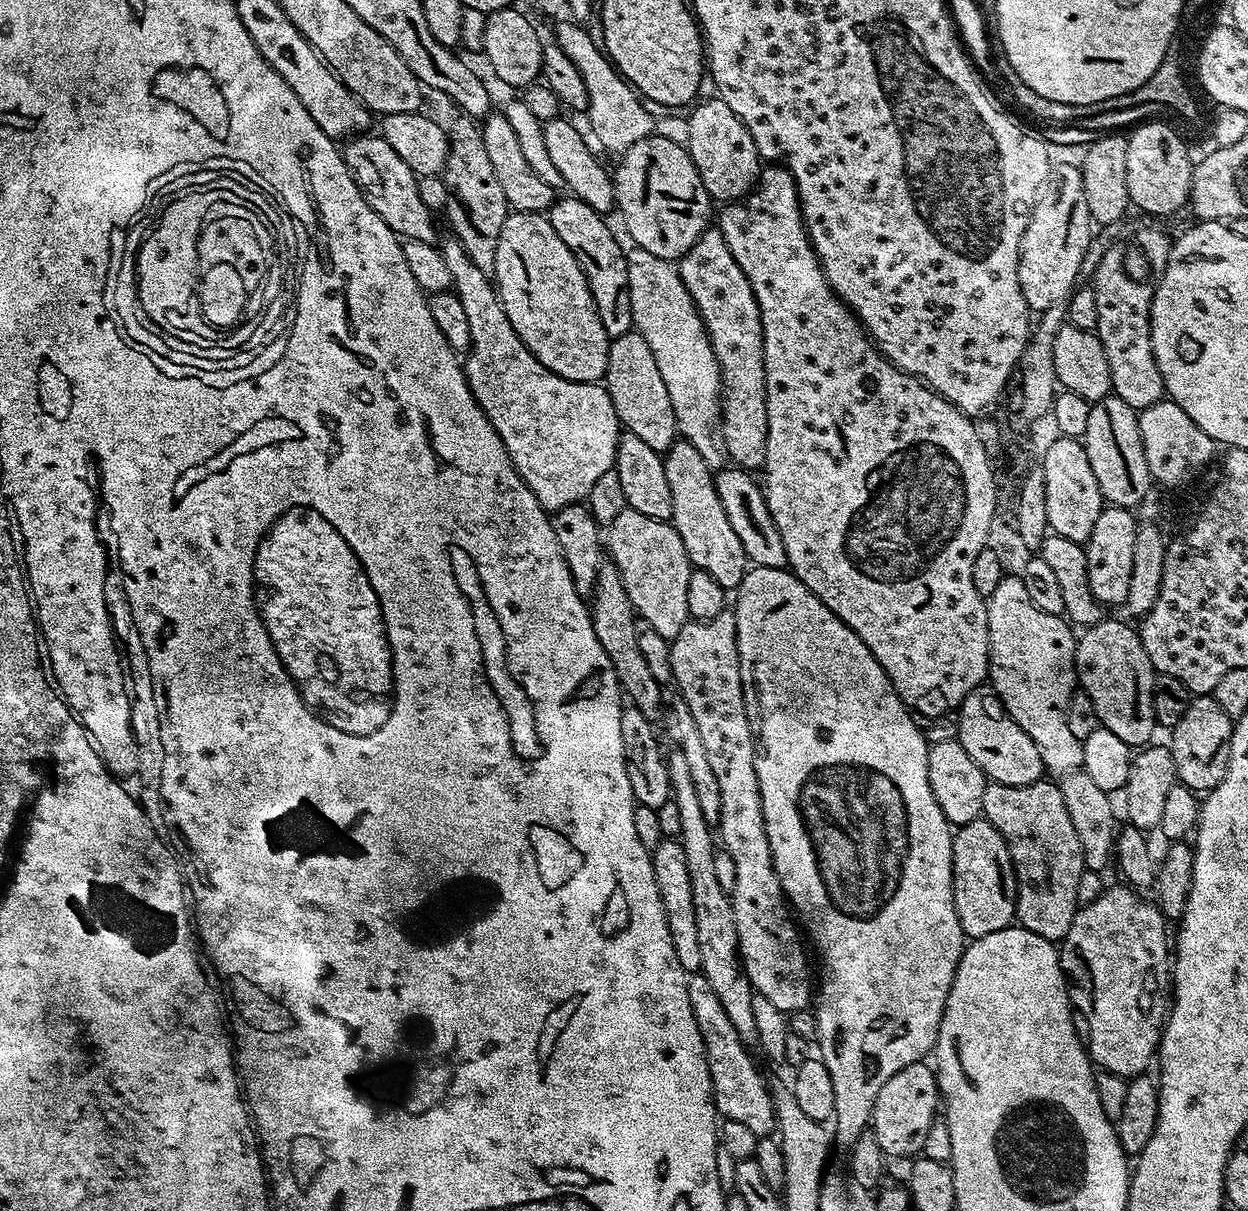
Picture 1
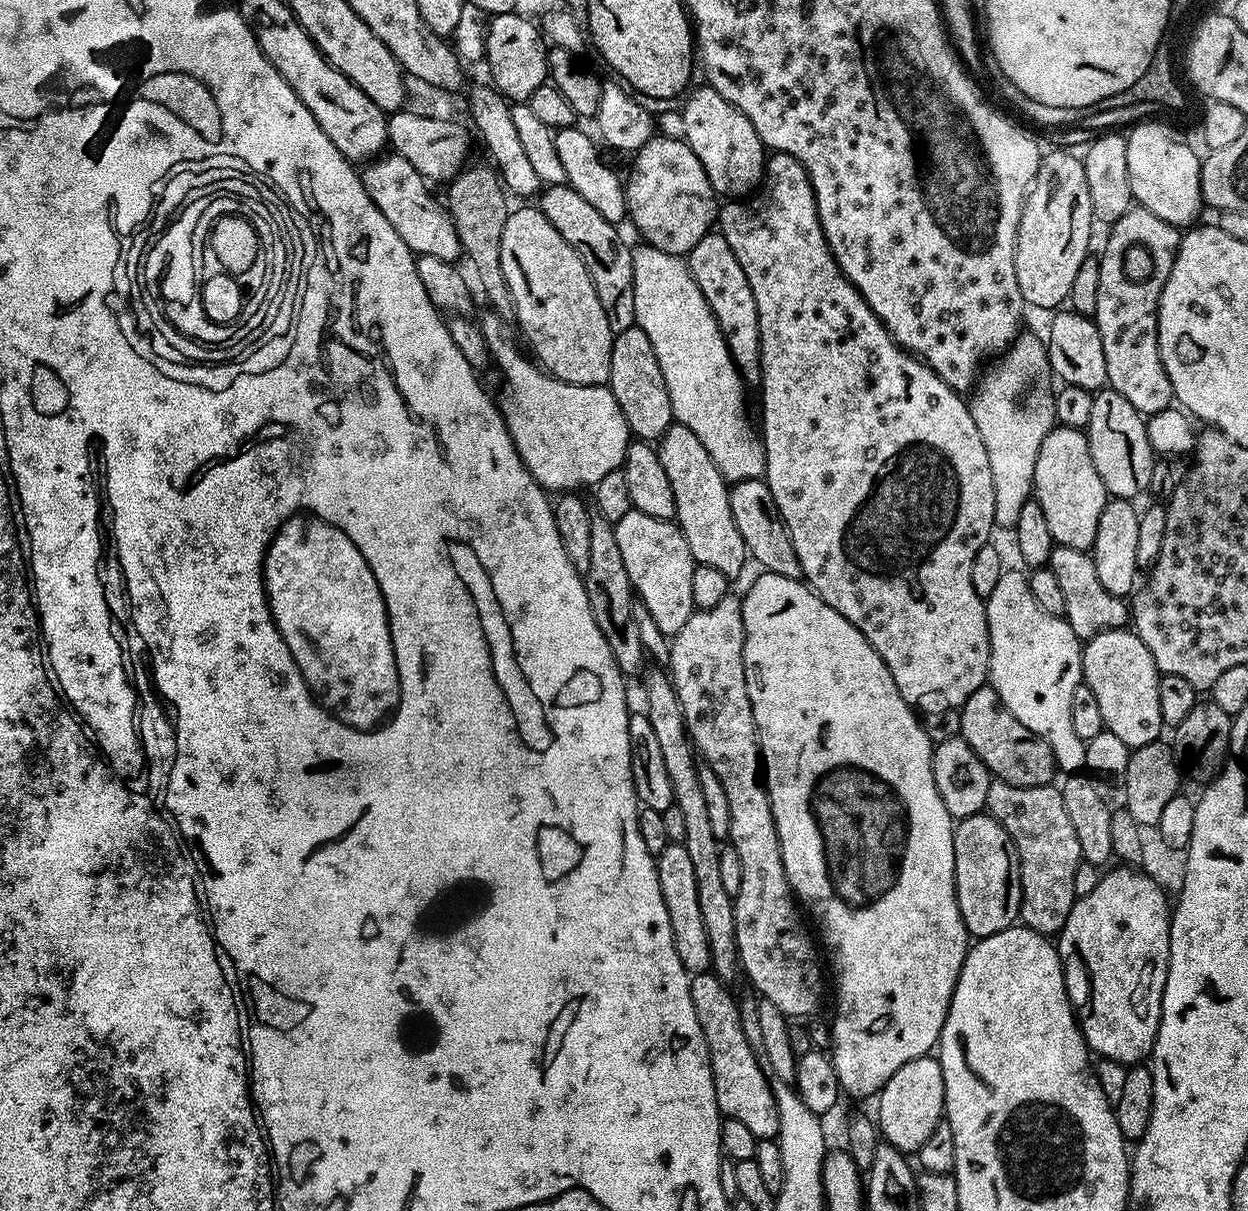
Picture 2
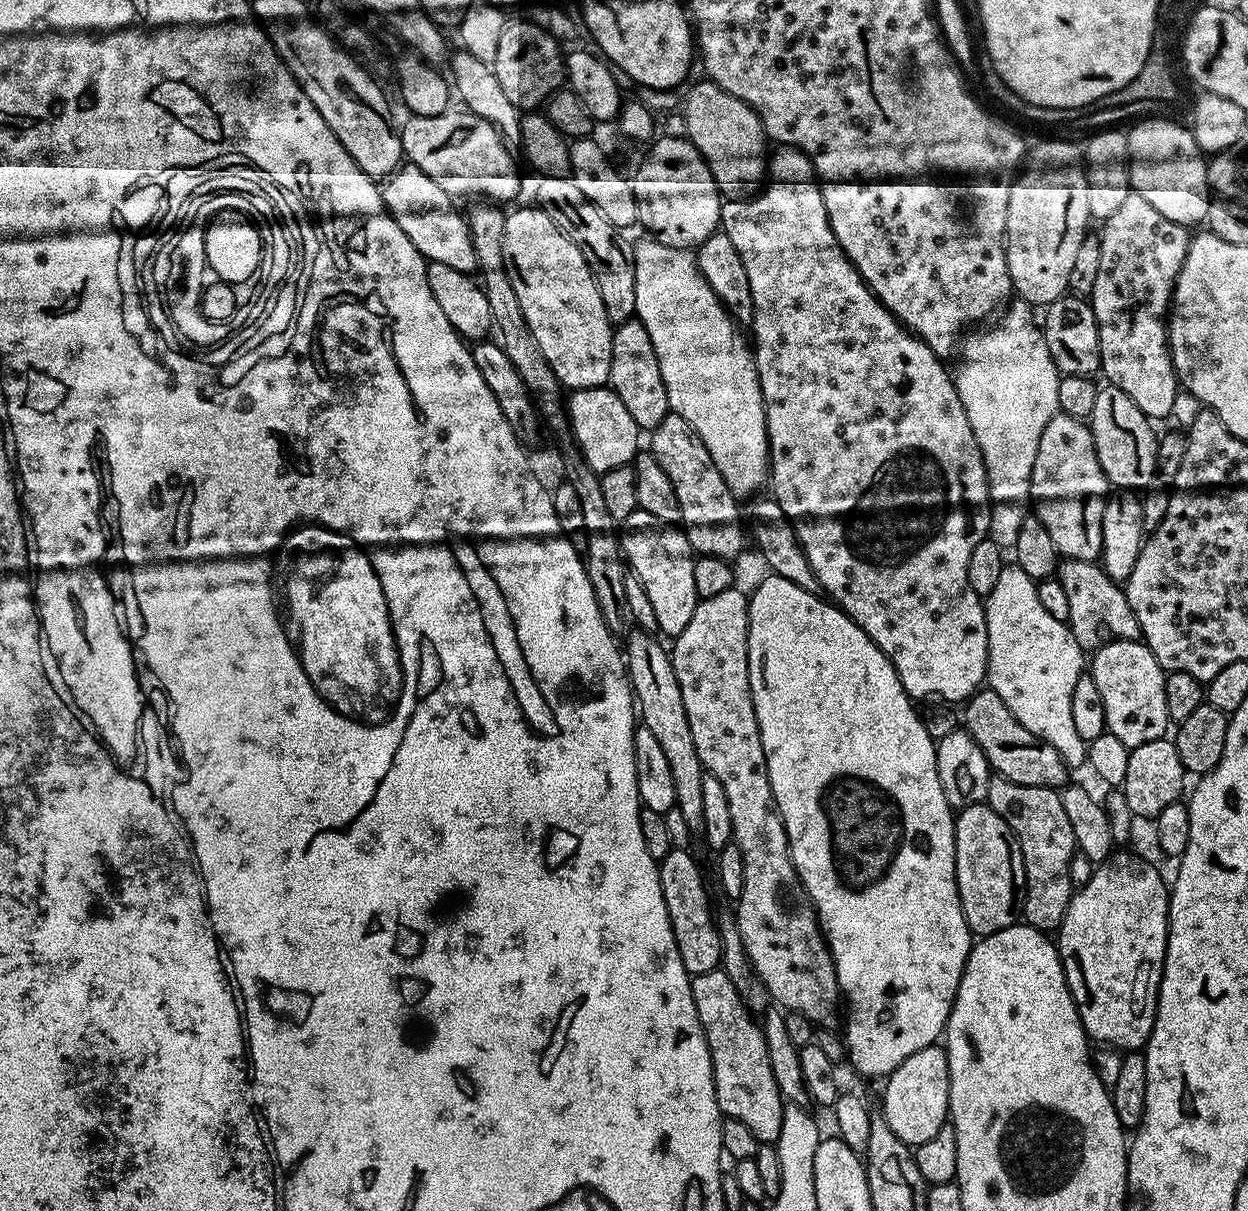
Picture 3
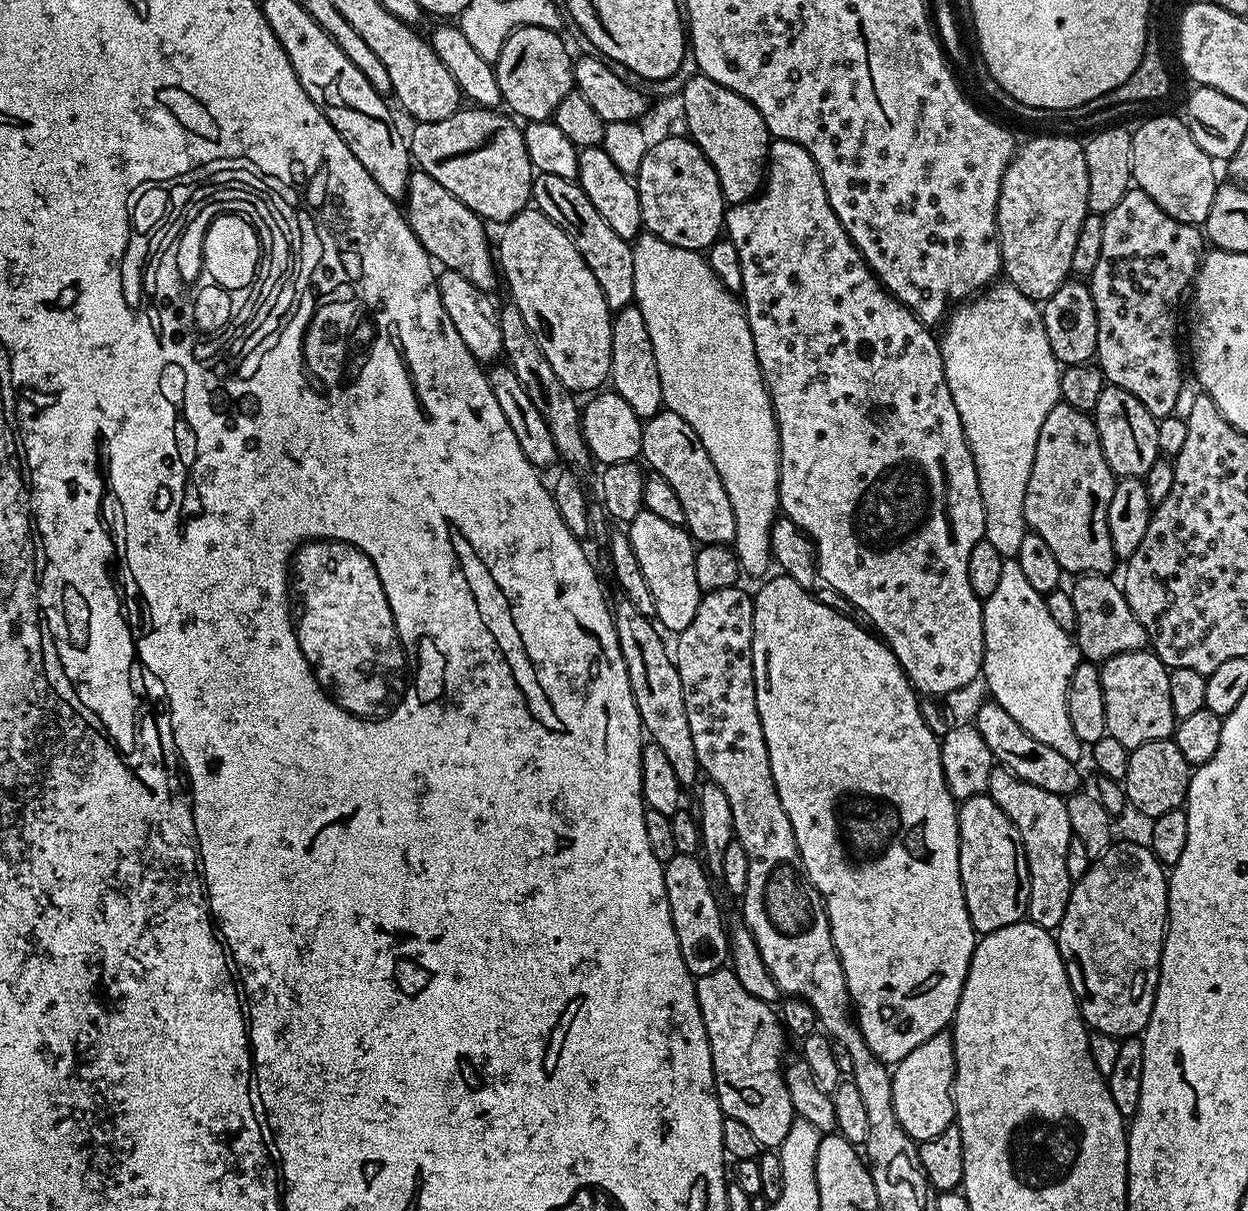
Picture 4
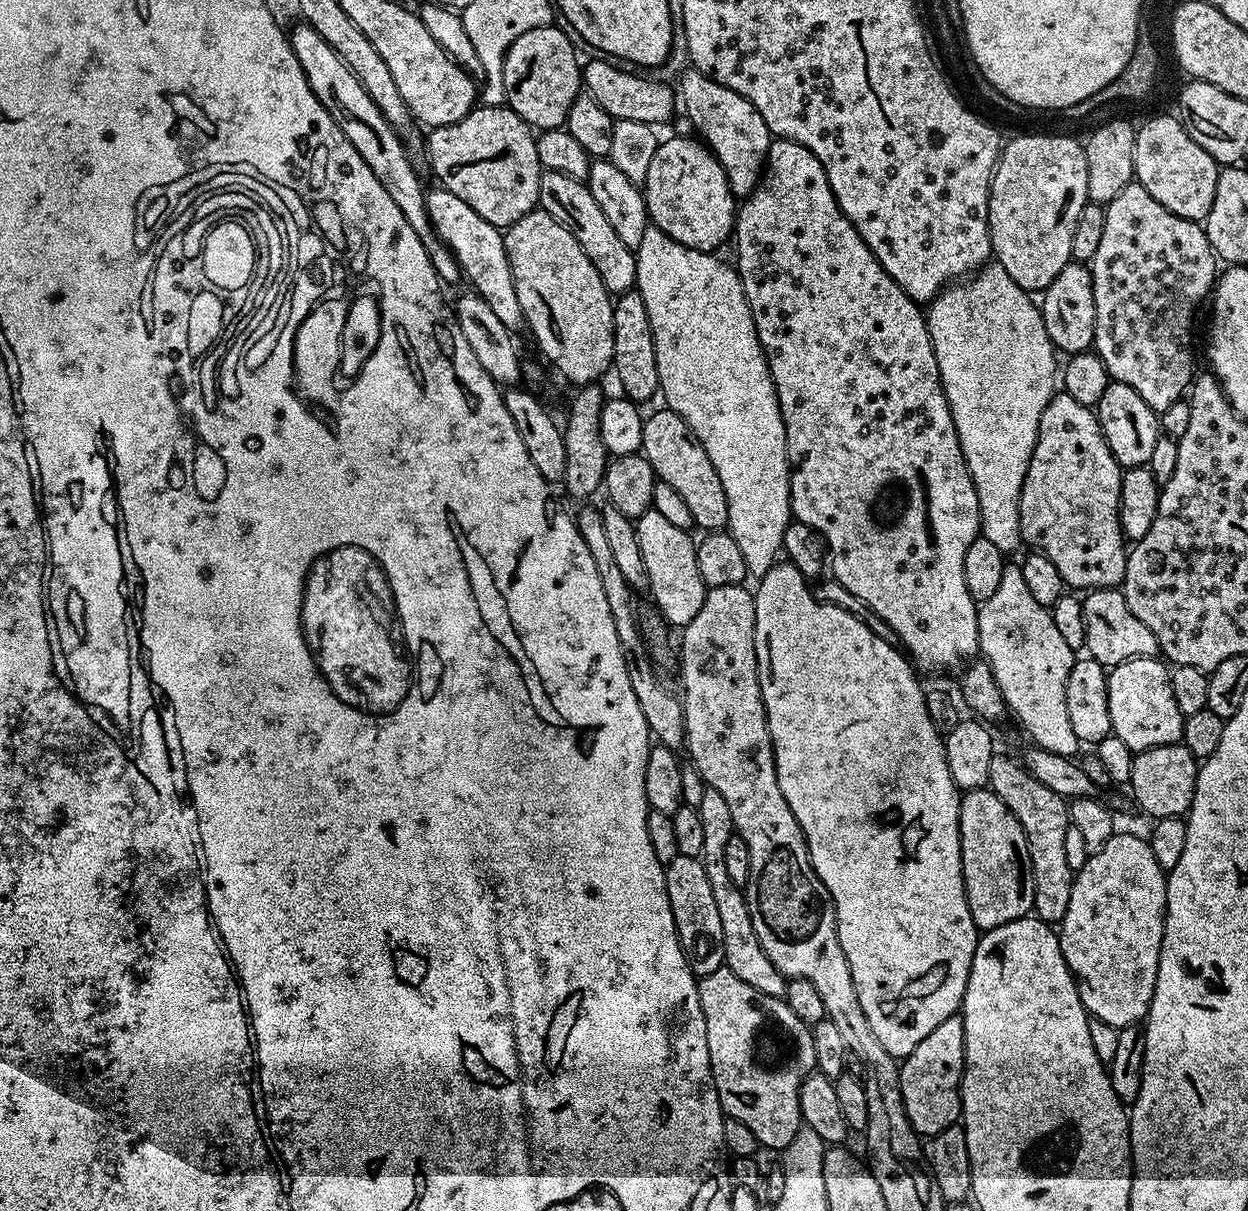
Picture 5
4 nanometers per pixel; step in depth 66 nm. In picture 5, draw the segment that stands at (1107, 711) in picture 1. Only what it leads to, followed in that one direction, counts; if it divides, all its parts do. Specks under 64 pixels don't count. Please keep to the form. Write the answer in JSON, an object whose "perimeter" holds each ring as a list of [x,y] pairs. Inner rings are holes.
{"perimeter":[[[1147,656],[1116,664],[1108,672],[1108,701],[1112,735],[1122,738],[1133,753],[1183,741],[1185,716],[1178,710],[1178,702],[1174,702],[1170,668],[1163,659]]]}

